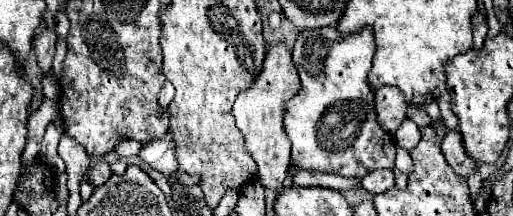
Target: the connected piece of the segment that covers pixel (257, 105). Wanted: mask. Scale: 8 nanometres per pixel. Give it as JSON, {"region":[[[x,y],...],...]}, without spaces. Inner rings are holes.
{"region":[[[274,44],[266,50],[262,70],[248,90],[242,90],[234,102],[236,126],[246,138],[246,148],[258,164],[258,178],[264,188],[280,192],[290,164],[290,142],[284,134],[284,104],[300,90],[300,78],[292,62],[292,54],[284,44]]]}

